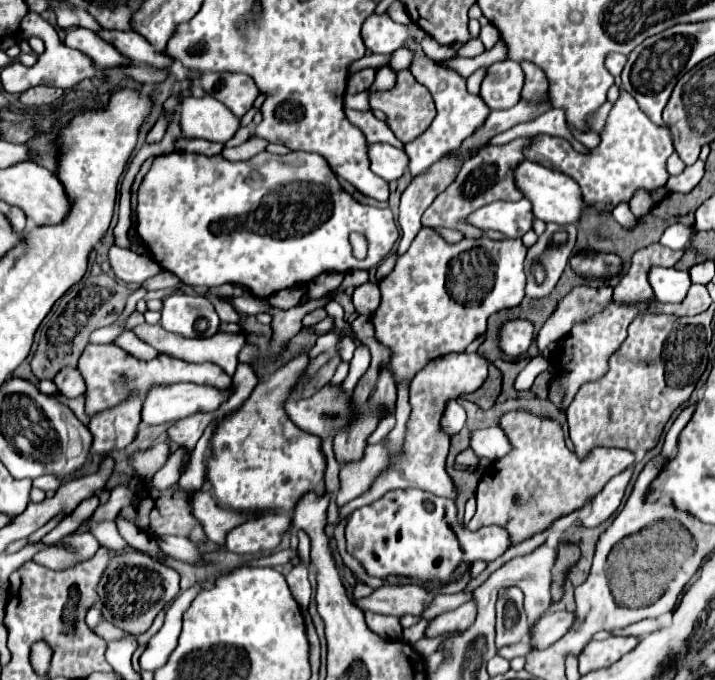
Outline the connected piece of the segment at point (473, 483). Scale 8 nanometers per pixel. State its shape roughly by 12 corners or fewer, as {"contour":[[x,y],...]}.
{"contour":[[448,467],[458,487],[458,515],[464,515],[464,505],[476,493],[482,473],[458,471]]}

